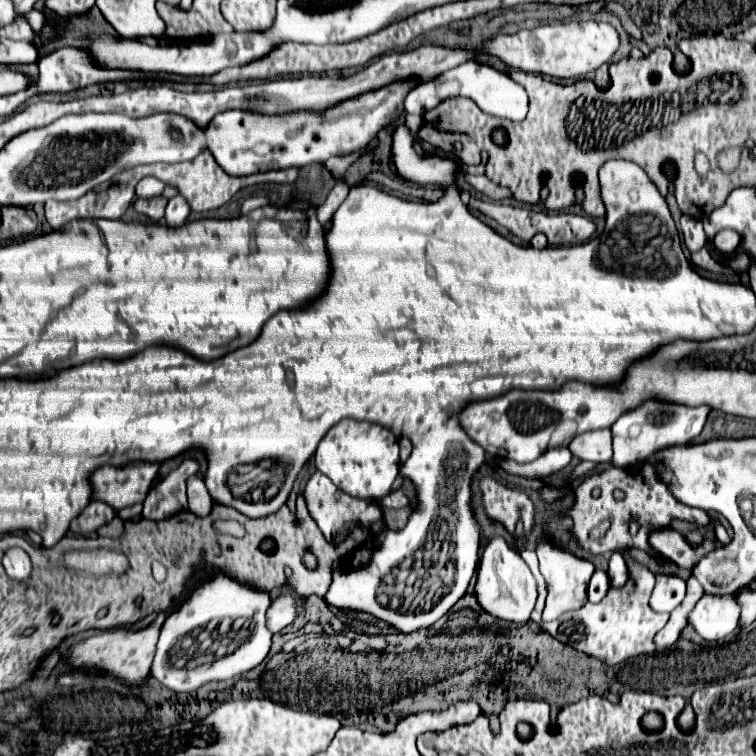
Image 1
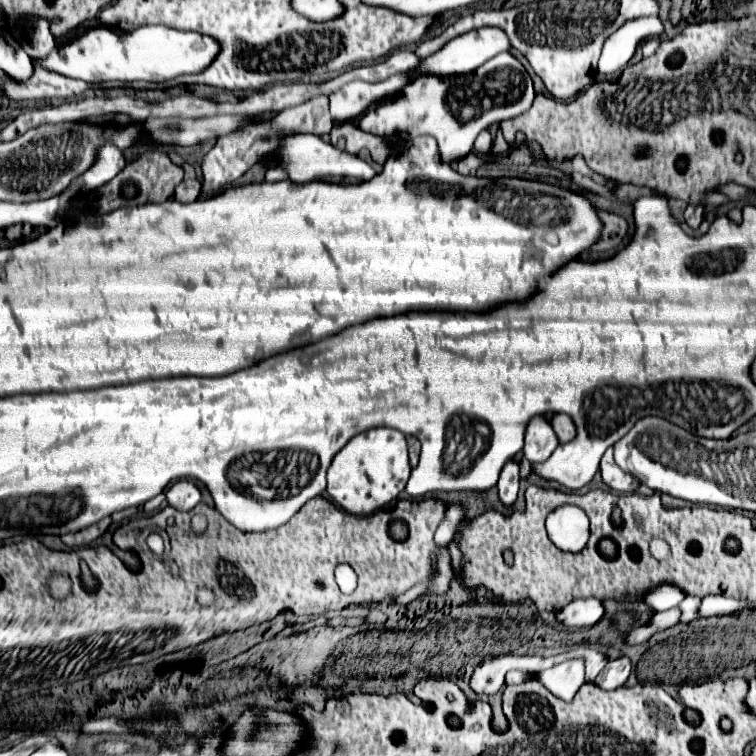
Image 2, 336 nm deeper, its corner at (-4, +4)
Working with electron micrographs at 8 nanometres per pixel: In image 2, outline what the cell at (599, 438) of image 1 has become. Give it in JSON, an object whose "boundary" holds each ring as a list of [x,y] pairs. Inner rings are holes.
{"boundary":[[[556,414],[552,418],[552,428],[558,434],[558,440],[562,444],[570,442],[576,436],[576,426],[574,426],[574,422],[572,422],[572,418],[568,414]]]}

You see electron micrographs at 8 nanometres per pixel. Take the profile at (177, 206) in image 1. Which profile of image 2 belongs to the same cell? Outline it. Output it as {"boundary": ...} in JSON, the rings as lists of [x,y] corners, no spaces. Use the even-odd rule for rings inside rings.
{"boundary":[[[182,180],[174,192],[174,198],[178,202],[192,202],[198,196],[200,196],[200,182],[198,180]]]}

